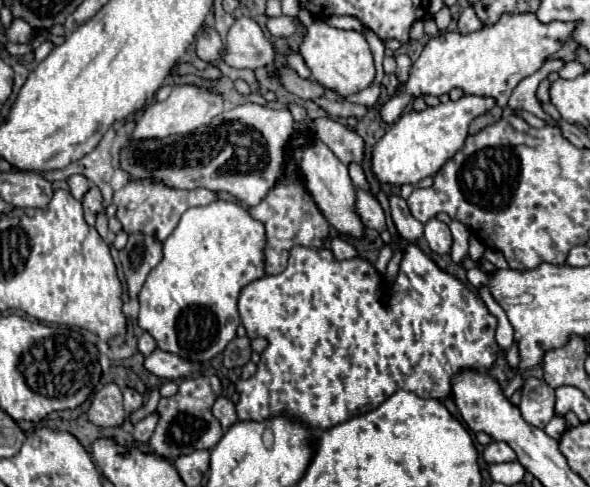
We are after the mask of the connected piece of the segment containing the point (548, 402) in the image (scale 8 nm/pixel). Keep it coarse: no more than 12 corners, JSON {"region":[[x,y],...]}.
{"region":[[525,378],[519,410],[543,430],[555,416],[555,390]]}

